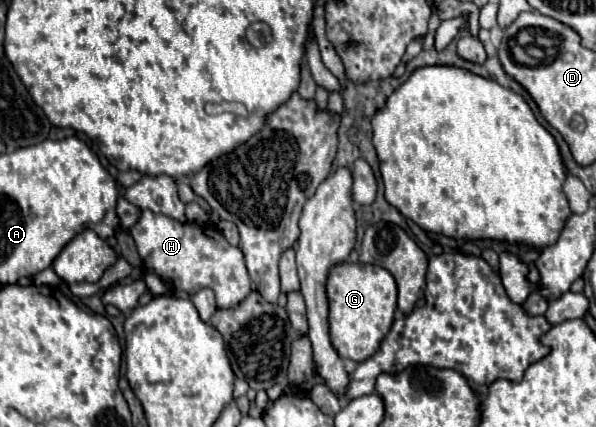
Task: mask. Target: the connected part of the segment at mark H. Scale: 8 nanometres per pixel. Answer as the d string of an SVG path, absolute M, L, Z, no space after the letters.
M146 209L130 233L144 263L154 269L160 279L172 281L178 289L188 291L190 295L202 287L210 287L216 293L218 307L228 309L252 291L252 281L244 265L244 253L240 247L230 245L218 229L208 229L196 223L178 223L166 215Z

